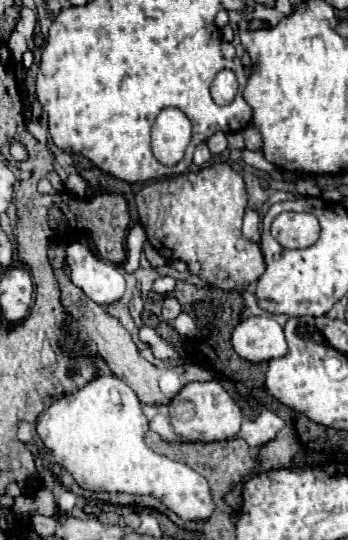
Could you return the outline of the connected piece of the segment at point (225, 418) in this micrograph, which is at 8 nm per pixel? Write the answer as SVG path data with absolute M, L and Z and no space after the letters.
M216 380L186 384L168 404L168 412L172 430L188 442L218 442L234 438L242 424L242 410Z

